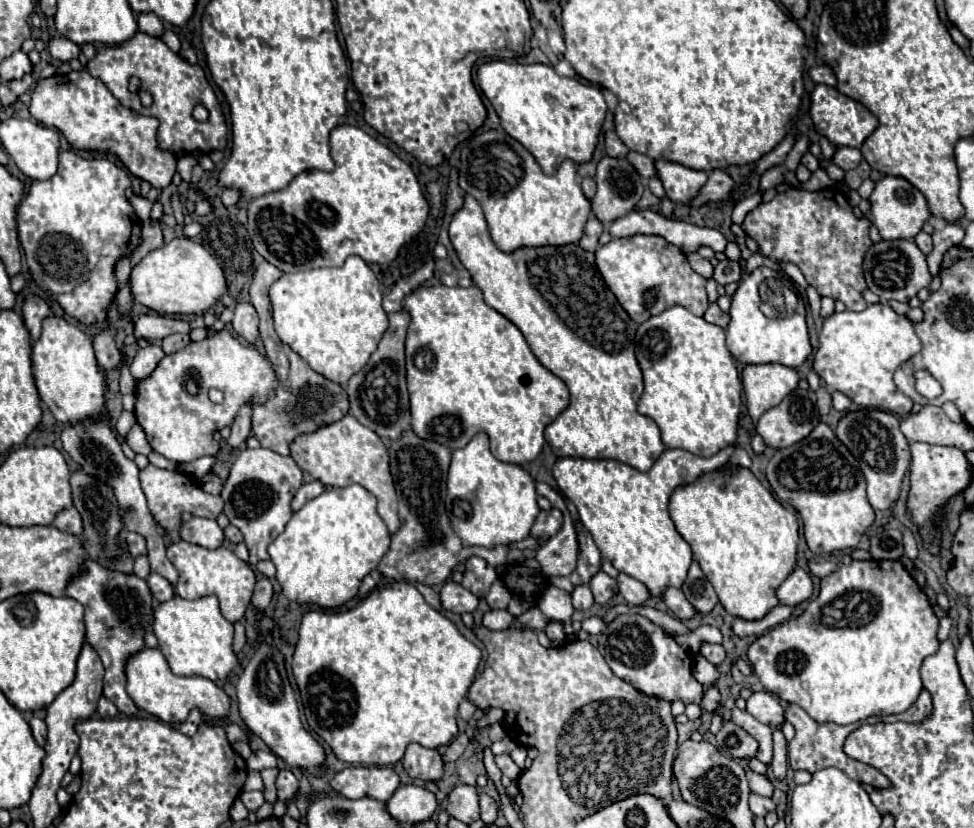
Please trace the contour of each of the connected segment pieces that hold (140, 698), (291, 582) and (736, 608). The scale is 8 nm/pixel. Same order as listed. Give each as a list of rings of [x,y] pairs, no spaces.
[[[141,649],[137,653],[133,653],[127,663],[125,663],[125,677],[127,677],[127,695],[133,699],[133,703],[159,717],[165,723],[171,725],[179,725],[187,719],[189,711],[193,707],[199,707],[201,713],[213,721],[217,721],[219,717],[227,717],[229,711],[229,699],[223,693],[223,689],[219,689],[213,681],[205,679],[205,677],[179,677],[173,675],[169,669],[169,663],[165,661],[163,653],[159,649]]]
[[[349,485],[343,489],[325,489],[319,497],[307,501],[293,513],[285,531],[269,545],[269,555],[277,567],[275,579],[287,599],[297,603],[317,603],[321,607],[339,607],[351,601],[359,591],[361,579],[377,569],[381,557],[389,551],[389,539],[387,525],[377,513],[377,499],[361,485]]]
[[[739,467],[735,473],[725,473],[723,469],[715,469],[703,473],[693,483],[677,487],[669,501],[669,515],[677,531],[691,545],[693,559],[699,563],[701,571],[711,581],[727,613],[731,613],[733,617],[755,621],[765,617],[769,609],[779,605],[775,597],[775,589],[795,569],[799,523],[797,517],[791,511],[787,511],[749,469]]]

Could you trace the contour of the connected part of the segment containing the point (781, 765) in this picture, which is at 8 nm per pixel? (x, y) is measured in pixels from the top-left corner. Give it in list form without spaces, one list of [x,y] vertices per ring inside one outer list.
[[[773,731],[773,741],[775,741],[775,755],[773,755],[773,773],[779,779],[785,779],[785,769],[787,769],[787,753],[785,753],[785,739],[781,731]]]

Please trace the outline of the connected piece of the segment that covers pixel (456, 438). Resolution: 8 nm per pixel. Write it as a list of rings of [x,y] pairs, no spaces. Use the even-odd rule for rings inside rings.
[[[423,285],[403,299],[403,311],[407,311],[411,317],[407,337],[405,337],[405,357],[407,357],[407,389],[409,389],[409,397],[411,397],[411,401],[409,401],[411,403],[411,425],[413,425],[413,431],[417,433],[417,437],[437,441],[437,443],[455,451],[455,449],[465,447],[473,439],[473,435],[487,433],[489,443],[491,443],[491,451],[499,461],[517,463],[517,465],[533,461],[541,453],[543,443],[545,443],[543,429],[569,405],[569,391],[567,391],[567,385],[555,373],[551,373],[547,367],[543,367],[537,361],[537,357],[531,353],[523,333],[509,319],[505,319],[501,313],[497,313],[495,309],[485,305],[481,289],[475,285],[471,285],[467,289],[445,287],[445,285]]]

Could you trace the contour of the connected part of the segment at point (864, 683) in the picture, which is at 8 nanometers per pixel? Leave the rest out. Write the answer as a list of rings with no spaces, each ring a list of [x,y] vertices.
[[[869,559],[869,561],[851,561],[849,565],[843,565],[843,563],[837,563],[837,569],[823,577],[821,583],[819,583],[819,595],[817,599],[813,599],[805,611],[777,627],[773,627],[769,633],[761,635],[759,639],[755,639],[747,651],[747,657],[749,657],[749,663],[753,667],[753,673],[759,677],[759,681],[763,683],[763,687],[777,695],[781,701],[787,701],[787,703],[795,703],[799,705],[801,709],[805,709],[817,723],[837,723],[837,725],[849,725],[849,723],[857,723],[861,719],[867,719],[867,717],[881,717],[881,715],[897,715],[897,713],[903,713],[905,709],[909,709],[909,705],[913,705],[913,701],[917,701],[923,685],[921,685],[921,677],[919,677],[919,669],[921,669],[921,663],[925,657],[933,655],[939,647],[939,641],[937,641],[937,627],[939,627],[939,619],[935,617],[923,589],[915,583],[915,579],[909,575],[909,571],[903,567],[901,559],[897,561],[875,561],[875,559]]]

